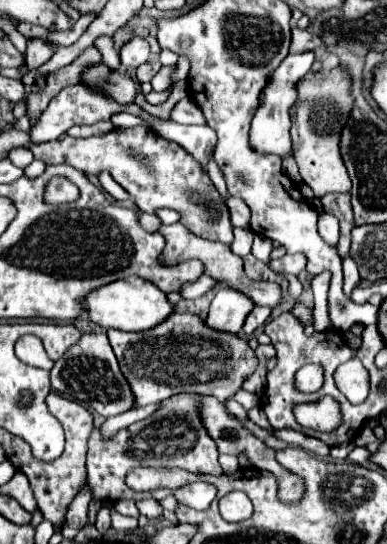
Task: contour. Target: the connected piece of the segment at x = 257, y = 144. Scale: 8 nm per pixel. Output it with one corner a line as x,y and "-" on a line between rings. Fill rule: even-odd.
314,52
288,54
284,58
284,62
278,66
278,70
270,76
270,82
268,82
266,90
262,92
260,106
256,110
256,116
252,120
252,130
250,130
250,144
258,152
276,154
276,156
284,156
290,152
290,148
292,148
292,144
290,144
290,108
294,106
294,102
298,98
296,86
304,78
304,74
310,70
314,59

